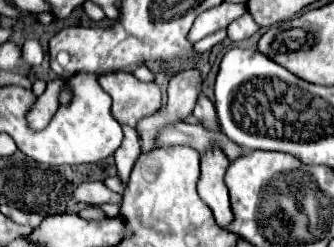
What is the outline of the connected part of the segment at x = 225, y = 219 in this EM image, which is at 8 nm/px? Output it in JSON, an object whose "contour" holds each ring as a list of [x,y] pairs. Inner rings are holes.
{"contour":[[[218,148],[202,154],[202,160],[200,160],[198,196],[214,212],[216,224],[220,228],[226,228],[234,218],[232,208],[230,208],[228,190],[224,184],[224,174],[226,174],[228,164],[230,164],[228,158]]]}

